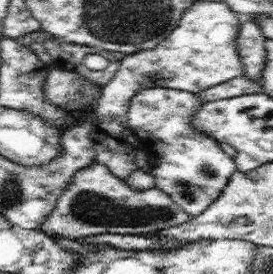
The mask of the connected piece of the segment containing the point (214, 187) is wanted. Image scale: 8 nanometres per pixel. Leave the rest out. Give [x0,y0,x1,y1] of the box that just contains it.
[127,88,237,216]

